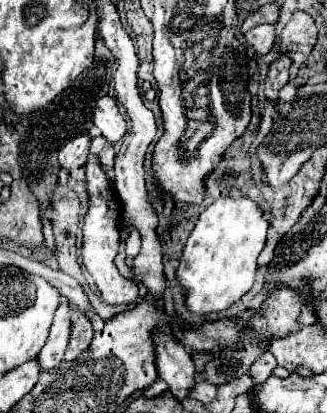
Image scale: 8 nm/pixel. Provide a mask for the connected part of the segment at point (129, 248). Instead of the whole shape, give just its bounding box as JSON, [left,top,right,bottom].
[125,233,139,263]

